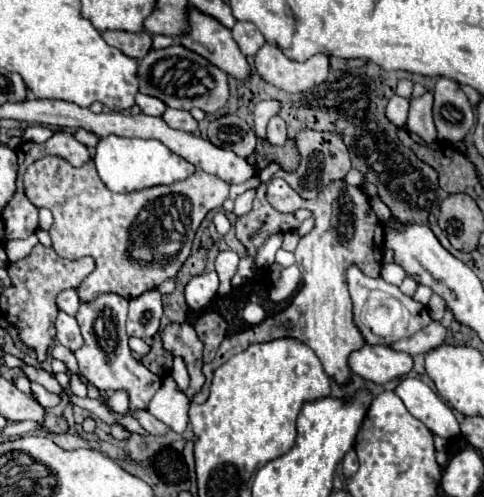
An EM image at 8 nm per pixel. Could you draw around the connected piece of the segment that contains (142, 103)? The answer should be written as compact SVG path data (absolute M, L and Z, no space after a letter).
M138 94L136 96L136 104L142 108L144 114L148 116L162 116L166 110L166 104L154 96L146 96L146 94Z

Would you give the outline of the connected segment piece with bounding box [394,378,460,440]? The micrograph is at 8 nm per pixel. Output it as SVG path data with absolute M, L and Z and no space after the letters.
M402 378L394 392L404 402L408 412L418 418L432 434L446 440L460 436L460 422L454 416L454 410L422 380Z

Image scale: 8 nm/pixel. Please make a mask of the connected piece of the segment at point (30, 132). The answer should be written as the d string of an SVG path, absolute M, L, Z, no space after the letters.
M30 126L24 130L22 138L30 140L30 142L46 142L52 134L54 134L54 130L48 126Z

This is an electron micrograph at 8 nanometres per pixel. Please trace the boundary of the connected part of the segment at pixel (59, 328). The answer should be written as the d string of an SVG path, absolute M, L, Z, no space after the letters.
M60 312L58 318L56 318L56 338L58 338L58 342L62 346L70 348L72 352L80 348L80 342L82 342L82 338L80 338L80 326L66 312Z

